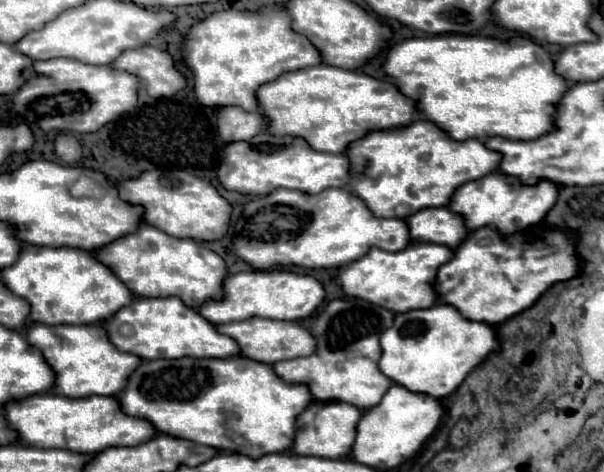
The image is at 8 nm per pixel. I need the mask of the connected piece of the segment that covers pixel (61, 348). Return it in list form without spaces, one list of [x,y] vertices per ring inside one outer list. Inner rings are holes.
[[[31,324],[27,328],[27,342],[37,346],[47,360],[47,364],[55,372],[55,386],[53,392],[67,398],[83,398],[83,396],[115,396],[119,394],[125,384],[127,376],[139,366],[141,358],[119,352],[107,338],[103,326],[87,324],[87,326],[73,326],[73,324]]]

